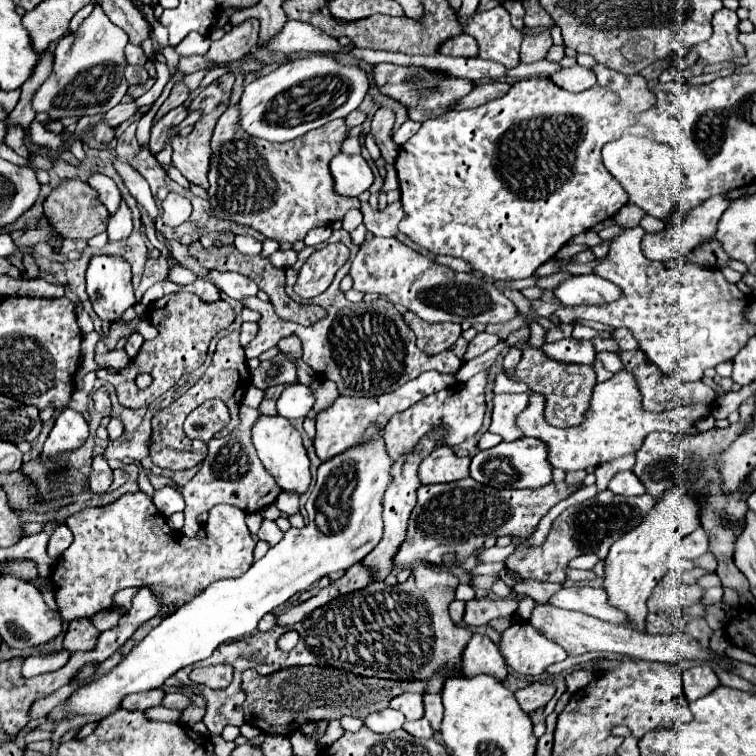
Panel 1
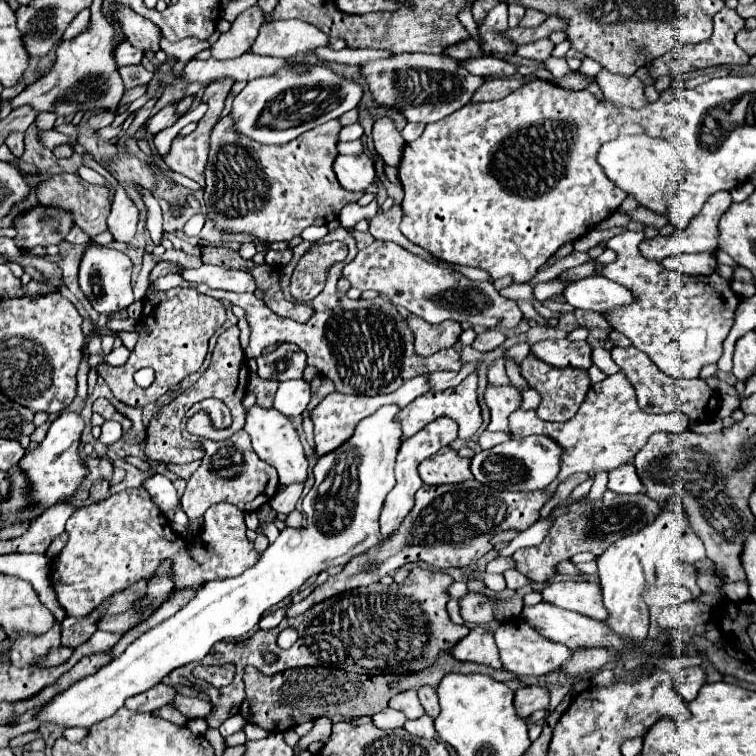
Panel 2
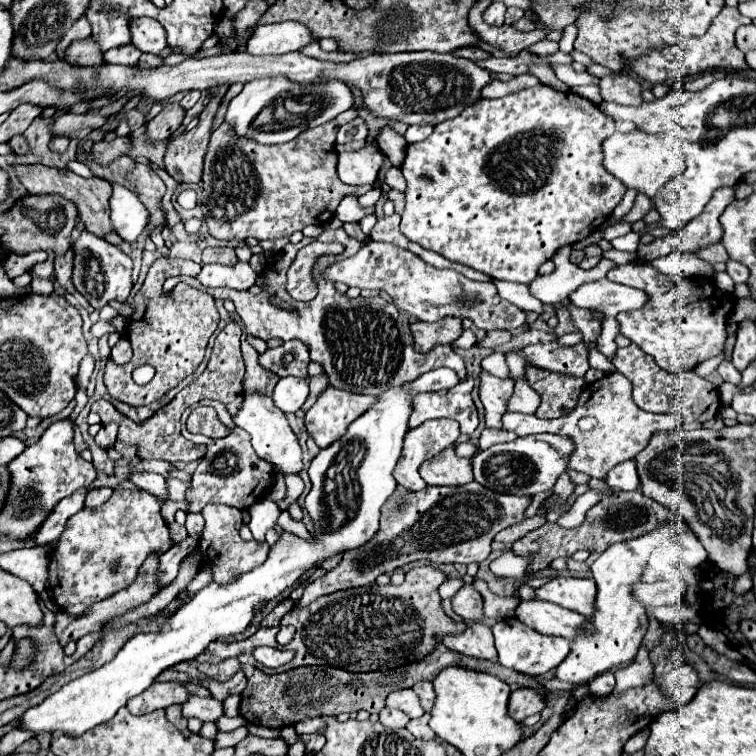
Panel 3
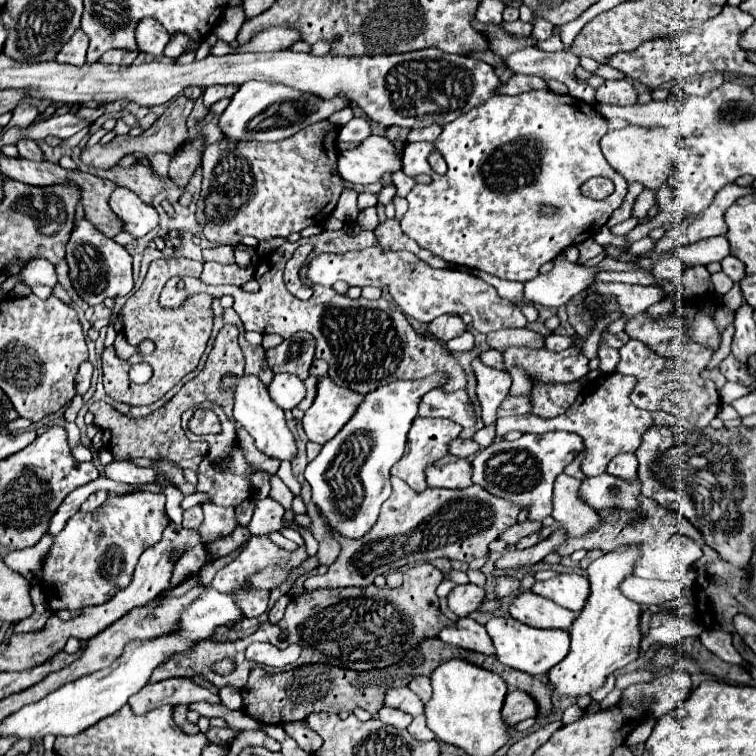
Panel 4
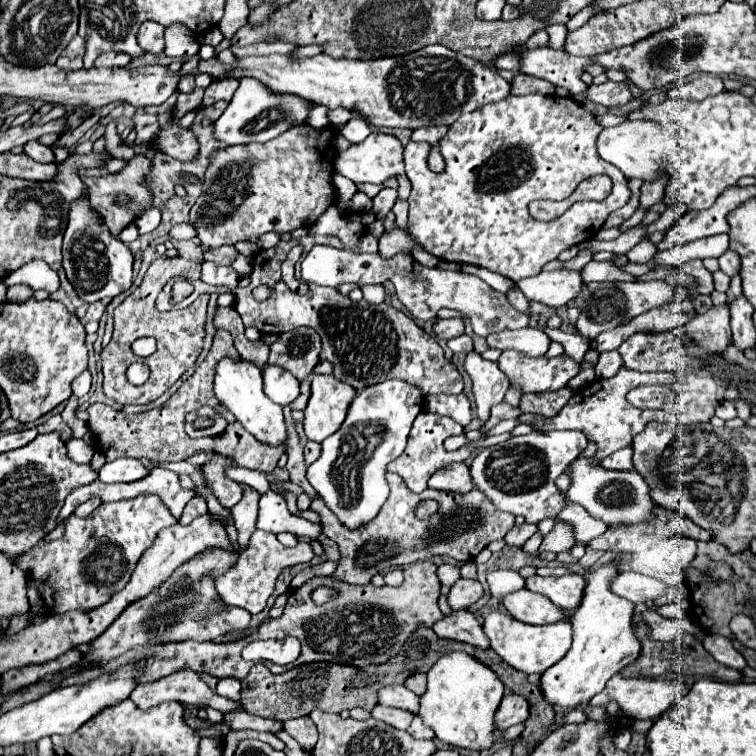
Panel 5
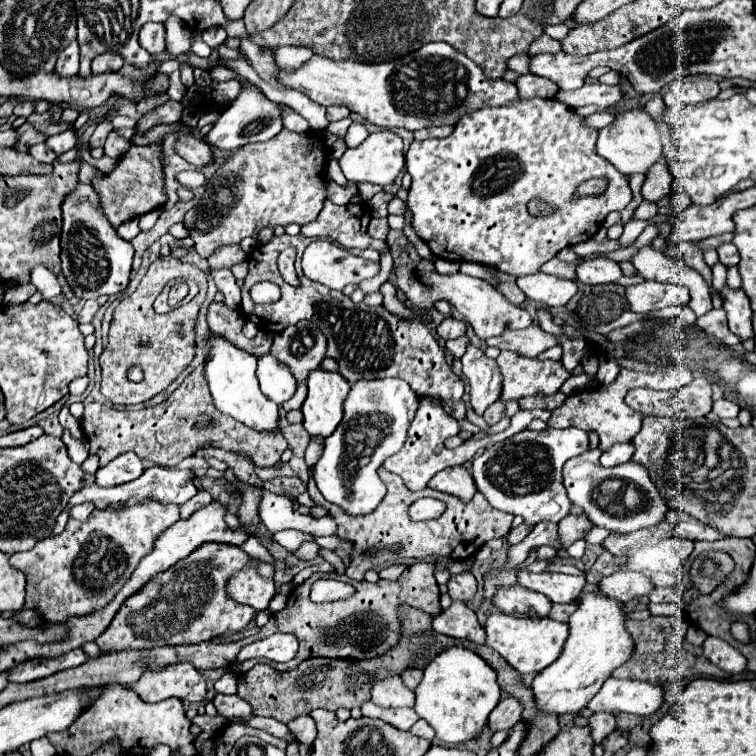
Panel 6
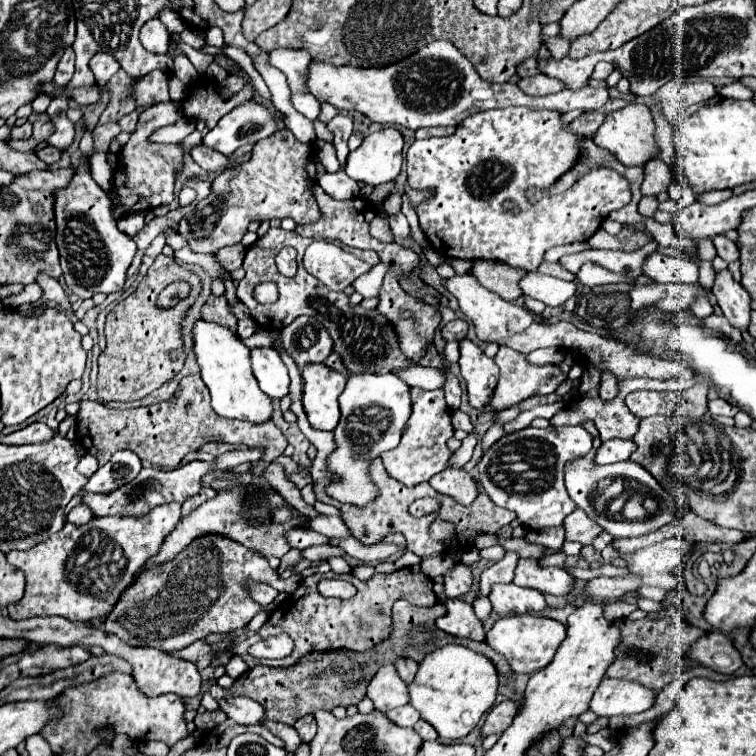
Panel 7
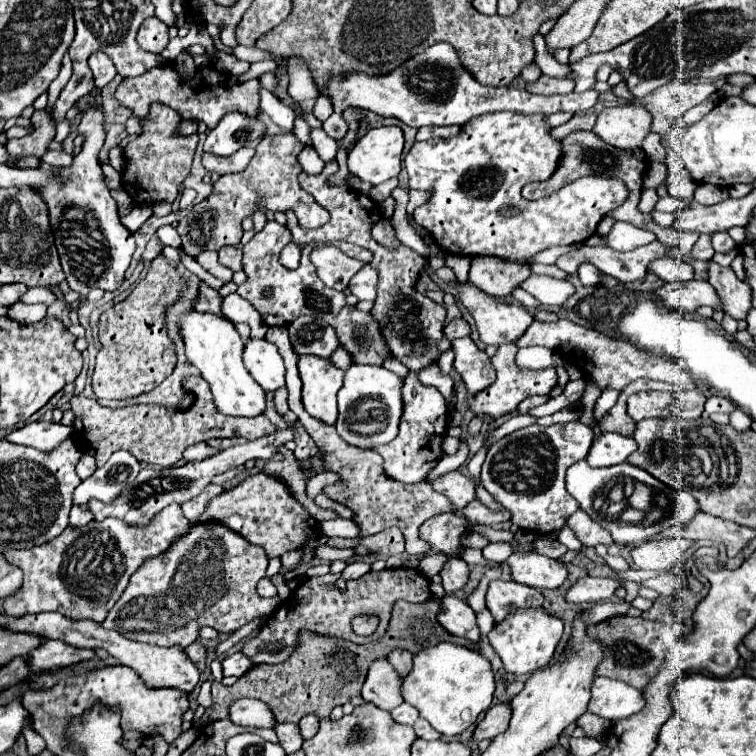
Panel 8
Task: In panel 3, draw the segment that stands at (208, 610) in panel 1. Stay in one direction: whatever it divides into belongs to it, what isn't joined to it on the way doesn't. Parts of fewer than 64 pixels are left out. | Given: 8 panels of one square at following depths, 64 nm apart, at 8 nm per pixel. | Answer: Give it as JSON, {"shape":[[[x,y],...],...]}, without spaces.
{"shape":[[[436,368],[420,376],[418,380],[384,390],[378,396],[376,404],[368,408],[360,418],[356,418],[348,426],[344,436],[340,436],[328,448],[320,450],[320,454],[308,468],[312,490],[306,496],[304,506],[306,510],[310,510],[310,516],[316,524],[314,544],[308,544],[306,540],[284,532],[280,536],[282,540],[272,546],[268,560],[262,566],[242,574],[232,584],[208,584],[186,606],[172,614],[160,632],[134,636],[122,646],[112,662],[104,664],[96,672],[88,672],[72,680],[38,706],[28,708],[18,718],[18,728],[32,734],[64,732],[80,736],[86,730],[108,722],[122,706],[126,706],[126,700],[144,692],[164,668],[170,668],[172,664],[178,664],[182,660],[196,658],[212,640],[246,630],[246,626],[254,618],[254,608],[260,602],[270,602],[282,590],[296,584],[308,568],[316,566],[336,552],[346,552],[348,548],[356,548],[368,542],[376,534],[380,506],[396,488],[392,470],[400,458],[404,434],[408,432],[408,418],[412,414],[414,396],[430,390],[448,390],[456,384],[456,372],[448,368]]]}

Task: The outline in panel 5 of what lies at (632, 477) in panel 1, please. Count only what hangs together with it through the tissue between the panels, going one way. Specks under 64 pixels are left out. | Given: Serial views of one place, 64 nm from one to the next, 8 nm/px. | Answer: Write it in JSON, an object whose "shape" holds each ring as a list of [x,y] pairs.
{"shape":[[[620,448],[618,452],[606,456],[602,462],[600,462],[604,468],[610,468],[610,470],[628,470],[628,468],[634,468],[632,466],[632,448]]]}

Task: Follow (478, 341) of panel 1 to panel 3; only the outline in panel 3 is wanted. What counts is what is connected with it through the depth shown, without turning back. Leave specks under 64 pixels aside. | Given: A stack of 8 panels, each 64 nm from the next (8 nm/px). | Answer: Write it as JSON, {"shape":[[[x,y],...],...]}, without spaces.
{"shape":[[[492,330],[486,334],[486,338],[480,342],[480,346],[486,346],[486,348],[496,348],[500,344],[506,344],[512,340],[512,334],[508,330]]]}

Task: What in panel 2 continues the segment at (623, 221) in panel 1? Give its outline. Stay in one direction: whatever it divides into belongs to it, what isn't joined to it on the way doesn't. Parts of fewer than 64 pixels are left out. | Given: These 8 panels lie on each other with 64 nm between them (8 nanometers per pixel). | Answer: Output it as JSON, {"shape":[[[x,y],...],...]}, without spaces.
{"shape":[[[636,208],[632,210],[632,220],[636,222],[642,222],[642,224],[648,224],[648,226],[654,226],[654,228],[662,228],[664,224],[668,224],[668,218],[666,216],[660,216],[648,208]]]}

